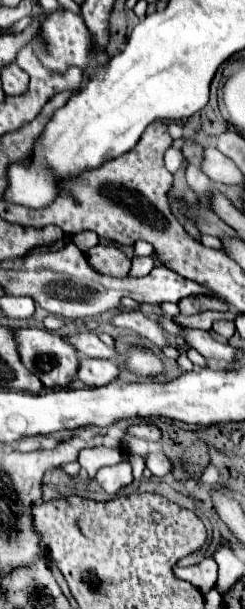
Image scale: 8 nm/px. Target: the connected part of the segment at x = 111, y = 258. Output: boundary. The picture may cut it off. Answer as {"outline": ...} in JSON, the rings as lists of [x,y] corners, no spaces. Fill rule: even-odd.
{"outline":[[[99,243],[91,249],[85,251],[85,255],[89,257],[89,265],[95,271],[101,271],[103,275],[111,275],[111,277],[125,277],[131,269],[131,259],[125,257],[115,245],[107,245],[107,243]]]}

